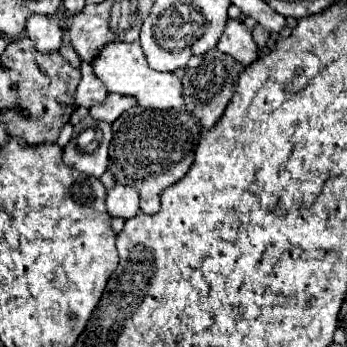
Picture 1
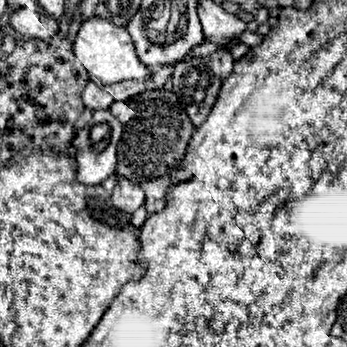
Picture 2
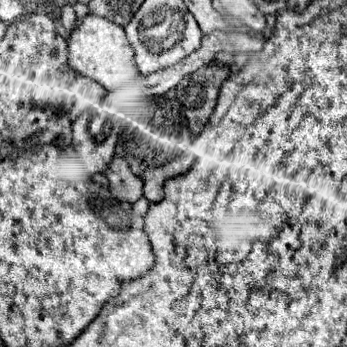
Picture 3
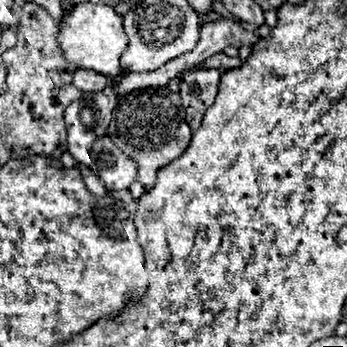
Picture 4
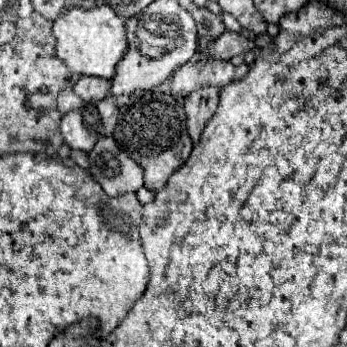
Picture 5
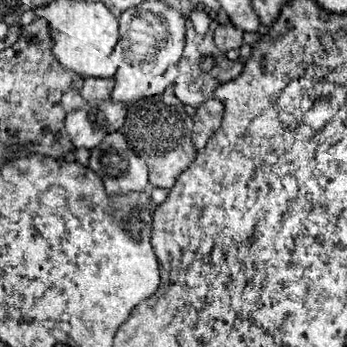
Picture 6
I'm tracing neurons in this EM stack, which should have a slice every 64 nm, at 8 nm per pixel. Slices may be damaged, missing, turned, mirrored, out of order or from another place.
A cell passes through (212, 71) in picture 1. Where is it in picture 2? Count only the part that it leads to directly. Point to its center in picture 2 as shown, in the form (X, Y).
(197, 82)

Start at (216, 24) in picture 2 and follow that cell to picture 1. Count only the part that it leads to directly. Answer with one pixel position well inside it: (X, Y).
(237, 41)

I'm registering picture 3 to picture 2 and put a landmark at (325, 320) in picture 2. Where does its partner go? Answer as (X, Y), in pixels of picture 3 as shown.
(336, 330)

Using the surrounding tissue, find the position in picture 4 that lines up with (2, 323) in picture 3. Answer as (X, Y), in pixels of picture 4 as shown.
(0, 330)

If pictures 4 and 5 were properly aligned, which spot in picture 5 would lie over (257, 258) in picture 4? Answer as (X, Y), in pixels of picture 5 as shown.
(260, 267)

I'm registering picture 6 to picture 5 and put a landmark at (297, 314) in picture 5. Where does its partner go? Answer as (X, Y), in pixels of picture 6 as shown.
(304, 317)

